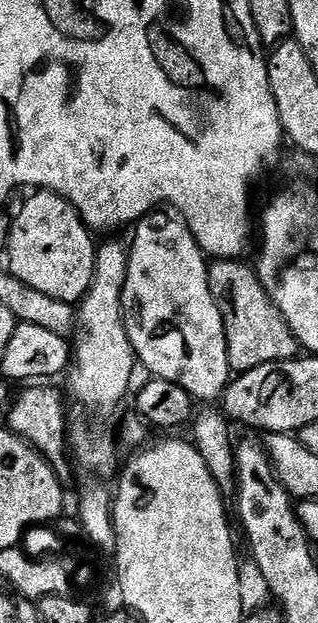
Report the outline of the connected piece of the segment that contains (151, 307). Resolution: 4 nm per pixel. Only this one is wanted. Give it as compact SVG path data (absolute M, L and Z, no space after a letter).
M158 208L136 223L133 242L129 246L127 278L123 284L123 316L127 336L133 345L138 363L150 371L152 377L171 380L179 384L198 403L213 402L224 395L231 381L227 360L227 336L223 328L223 316L217 302L211 296L207 255L199 248L195 236L180 217Z

